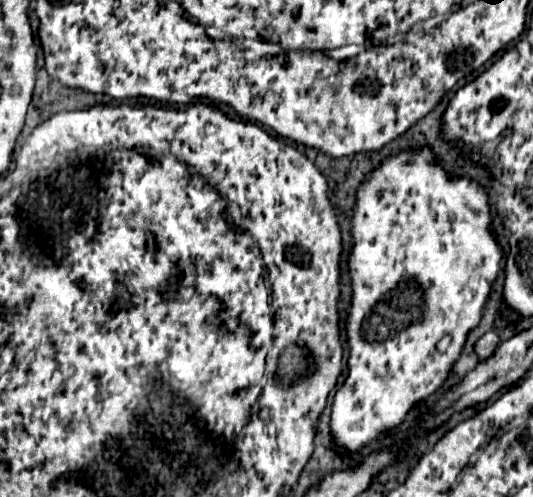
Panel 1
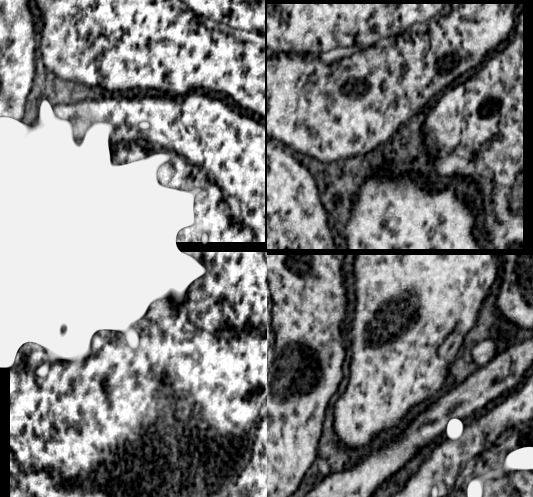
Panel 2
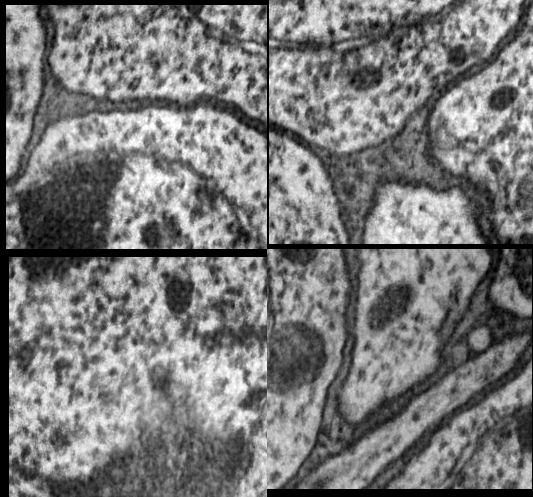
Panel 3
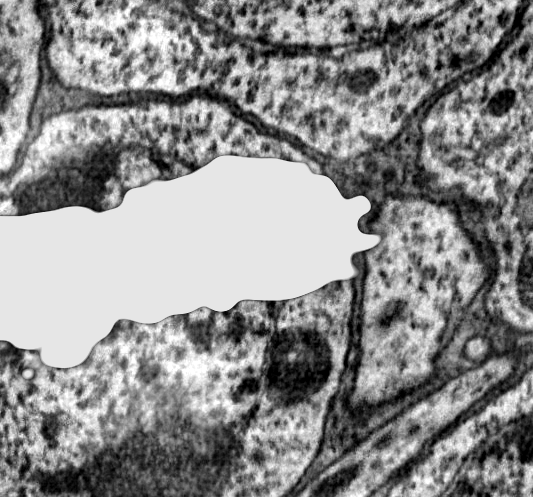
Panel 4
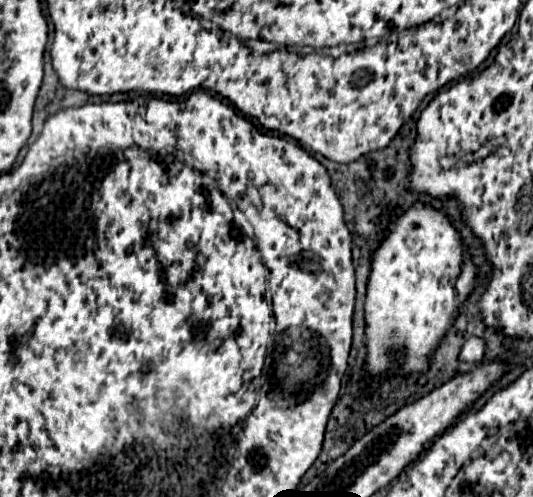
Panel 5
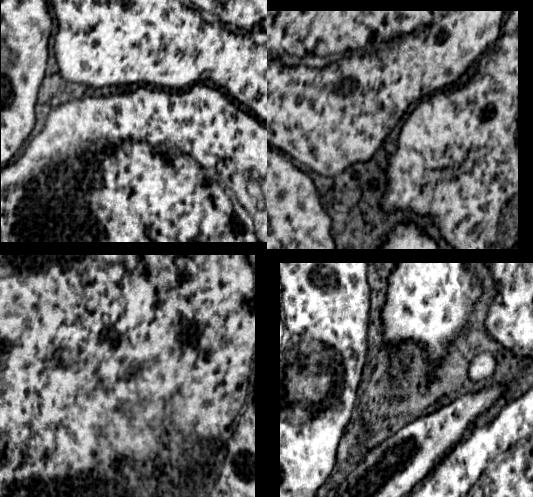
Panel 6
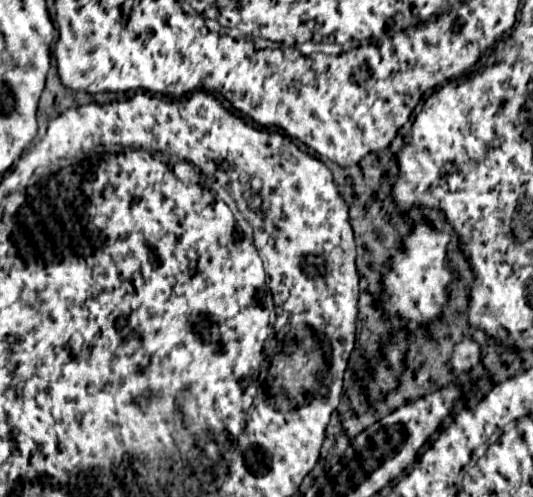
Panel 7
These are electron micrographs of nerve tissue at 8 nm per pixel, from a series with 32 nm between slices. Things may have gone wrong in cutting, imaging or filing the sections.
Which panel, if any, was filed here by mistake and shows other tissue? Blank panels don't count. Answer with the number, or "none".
none

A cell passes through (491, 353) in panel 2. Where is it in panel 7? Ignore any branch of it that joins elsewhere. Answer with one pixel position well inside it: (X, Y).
(467, 354)

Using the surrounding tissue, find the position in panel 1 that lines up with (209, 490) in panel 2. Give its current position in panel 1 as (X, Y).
(200, 487)

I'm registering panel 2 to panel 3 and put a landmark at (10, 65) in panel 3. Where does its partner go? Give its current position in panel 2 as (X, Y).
(3, 53)

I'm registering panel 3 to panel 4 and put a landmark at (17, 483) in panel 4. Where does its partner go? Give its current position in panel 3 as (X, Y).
(26, 491)

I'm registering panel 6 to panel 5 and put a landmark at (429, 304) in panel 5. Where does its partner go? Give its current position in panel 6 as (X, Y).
(442, 318)

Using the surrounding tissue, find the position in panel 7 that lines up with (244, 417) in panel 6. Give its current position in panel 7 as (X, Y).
(256, 411)

